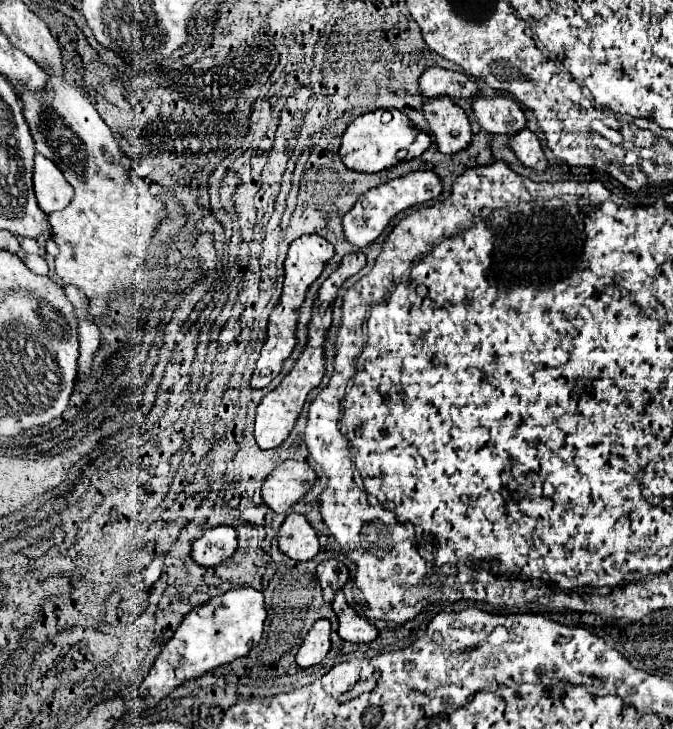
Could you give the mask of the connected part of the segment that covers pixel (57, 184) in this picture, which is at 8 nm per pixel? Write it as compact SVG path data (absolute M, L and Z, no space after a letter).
M35 154L33 186L39 208L47 214L65 208L73 198L73 188L67 184L61 170L41 154Z

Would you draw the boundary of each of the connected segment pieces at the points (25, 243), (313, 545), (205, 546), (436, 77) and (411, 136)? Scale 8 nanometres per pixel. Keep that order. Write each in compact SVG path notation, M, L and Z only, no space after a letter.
M16 236L16 238L26 252L32 254L39 254L39 256L45 258L46 250L42 248L36 240L20 236Z
M289 514L279 526L279 550L293 560L307 562L319 552L319 540L305 516Z
M231 526L207 528L201 538L191 544L191 558L201 566L215 566L227 560L237 548L237 534Z
M429 66L419 76L419 90L425 98L445 94L445 96L457 100L457 98L471 98L477 92L477 84L471 82L463 72Z
M373 110L373 112L367 112L359 118L355 118L345 134L343 134L343 140L341 140L341 148L339 148L339 154L341 154L341 160L347 168L351 170L357 170L357 172L381 172L385 168L391 168L397 164L397 150L407 150L407 158L417 158L421 156L429 144L431 144L431 138L427 132L423 130L417 130L415 124L405 116L401 114L399 110L391 110L393 118L391 122L381 122L381 114L383 110Z

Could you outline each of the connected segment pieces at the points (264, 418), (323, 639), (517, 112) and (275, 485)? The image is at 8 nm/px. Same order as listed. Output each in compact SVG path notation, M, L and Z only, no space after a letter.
M309 332L309 342L307 342L303 354L299 356L299 360L295 362L293 370L281 380L281 384L277 388L273 388L259 402L257 412L255 412L255 442L257 442L259 448L275 448L289 436L289 432L295 426L295 420L297 420L297 416L301 412L301 406L303 406L309 390L319 386L319 382L321 382L321 378L325 374L323 342L325 342L325 332Z
M317 620L311 630L307 632L307 636L303 638L299 650L297 650L297 656L295 656L295 662L301 666L301 668L309 668L309 666L315 666L323 660L323 656L329 652L329 632L331 632L331 624L329 620Z
M505 96L475 98L471 104L473 116L487 132L513 134L525 128L525 114L519 104Z
M299 460L281 462L263 482L261 498L273 510L285 514L309 488L313 486L315 472L309 464Z

